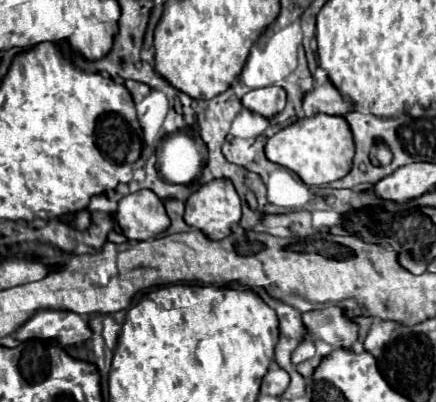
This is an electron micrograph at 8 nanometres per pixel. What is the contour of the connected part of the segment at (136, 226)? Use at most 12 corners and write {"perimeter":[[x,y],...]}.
{"perimeter":[[142,189],[118,201],[116,221],[132,241],[170,227],[162,199]]}

